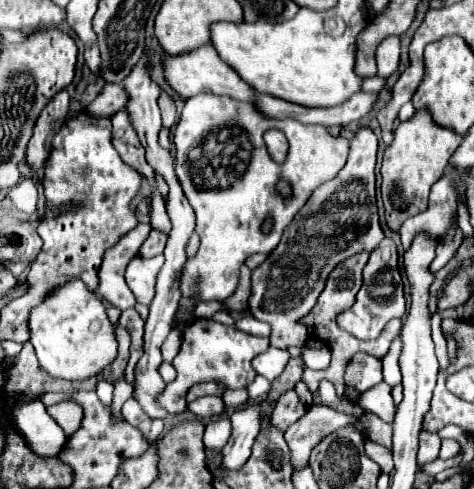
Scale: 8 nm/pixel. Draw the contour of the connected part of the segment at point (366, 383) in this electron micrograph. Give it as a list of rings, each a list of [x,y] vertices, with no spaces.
[[[359,352],[345,366],[345,386],[355,388],[357,392],[365,392],[381,380],[381,360],[369,356],[367,352]]]

